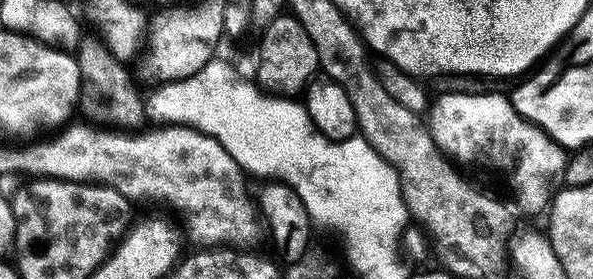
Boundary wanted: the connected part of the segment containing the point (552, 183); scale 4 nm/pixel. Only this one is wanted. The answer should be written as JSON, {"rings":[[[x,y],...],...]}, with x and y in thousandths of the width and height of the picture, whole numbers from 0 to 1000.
{"rings":[[[745,330],[735,355],[720,391],[720,455],[737,534],[772,591],[786,588],[845,631],[867,724],[882,756],[917,763],[948,656],[954,534],[938,516],[907,444],[877,416],[863,355],[845,330]]]}

